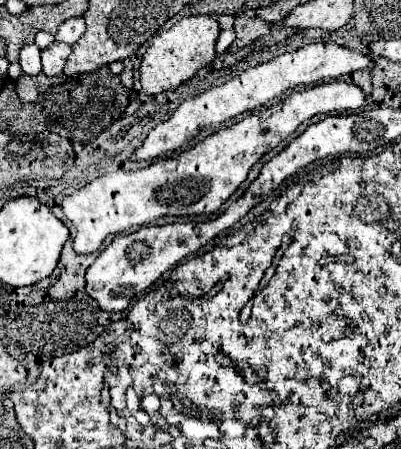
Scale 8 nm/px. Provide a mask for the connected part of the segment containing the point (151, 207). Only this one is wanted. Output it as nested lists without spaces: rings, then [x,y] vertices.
[[[330,82],[330,84],[320,84],[314,88],[306,88],[302,92],[294,92],[288,98],[284,98],[282,102],[264,108],[244,120],[240,120],[238,124],[218,130],[216,134],[208,136],[204,142],[196,144],[194,148],[178,154],[176,158],[170,160],[158,160],[142,170],[134,170],[134,172],[110,172],[104,174],[96,180],[92,180],[90,184],[86,184],[84,188],[80,188],[78,192],[66,196],[62,200],[62,210],[64,216],[74,224],[76,228],[76,238],[72,242],[74,252],[78,254],[90,254],[96,252],[102,242],[112,236],[112,234],[120,234],[132,226],[144,226],[150,224],[162,216],[202,216],[202,214],[214,214],[236,190],[238,186],[246,180],[250,168],[272,148],[276,148],[288,134],[292,134],[302,122],[310,120],[316,114],[330,114],[330,112],[342,112],[342,110],[354,110],[366,104],[366,96],[364,92],[348,82]]]

